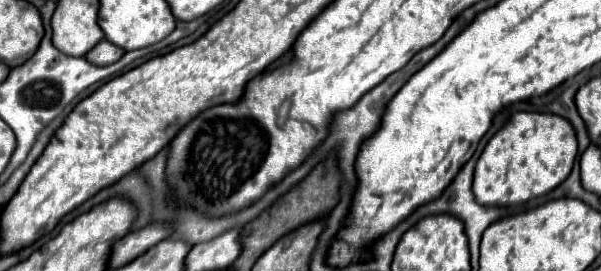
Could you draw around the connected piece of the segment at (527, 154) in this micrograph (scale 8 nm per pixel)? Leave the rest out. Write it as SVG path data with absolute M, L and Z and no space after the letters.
M513 112L505 126L487 142L473 178L473 192L483 206L517 206L559 186L577 156L577 134L567 118L541 112Z

